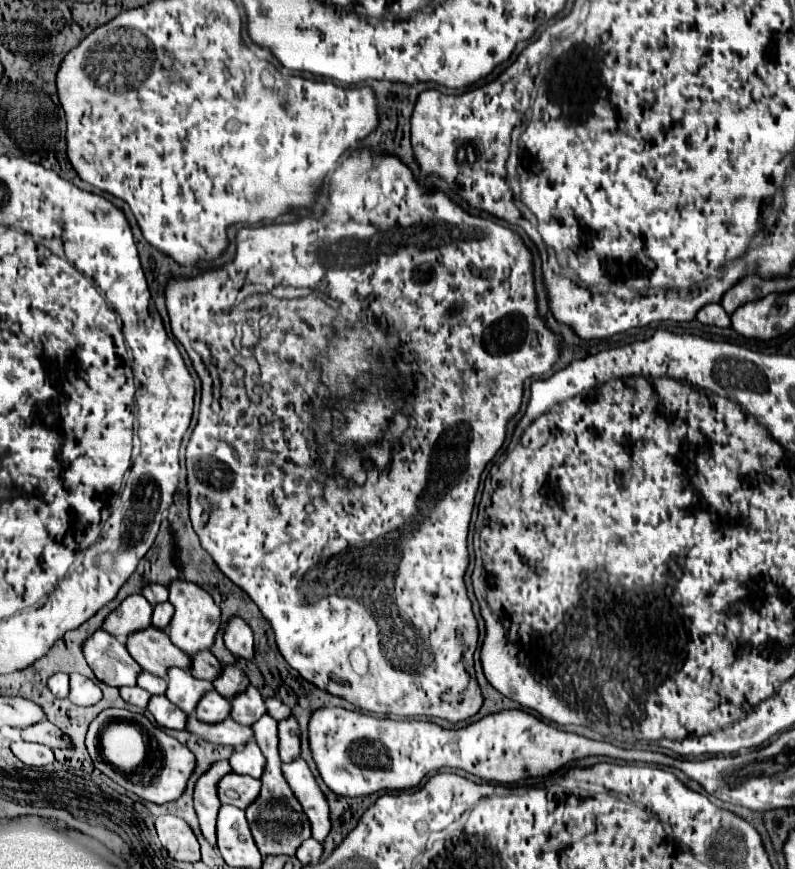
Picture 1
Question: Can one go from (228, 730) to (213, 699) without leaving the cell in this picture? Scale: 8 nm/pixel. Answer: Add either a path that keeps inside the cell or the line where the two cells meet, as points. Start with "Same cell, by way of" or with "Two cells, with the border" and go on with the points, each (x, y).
Two cells, with the border (194, 714), (199, 721), (202, 721), (203, 723), (208, 723), (209, 725), (222, 723), (223, 721), (225, 721), (225, 719), (230, 718)

